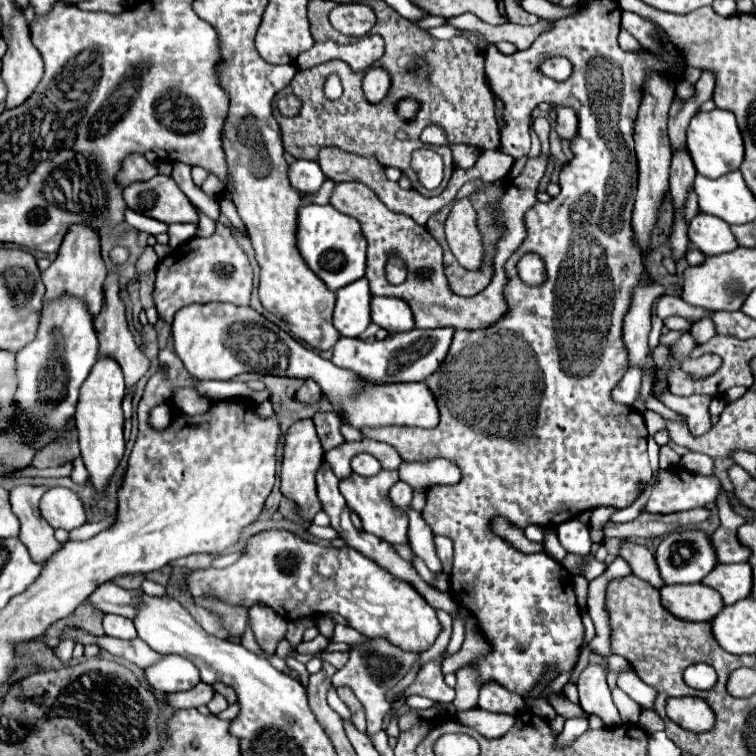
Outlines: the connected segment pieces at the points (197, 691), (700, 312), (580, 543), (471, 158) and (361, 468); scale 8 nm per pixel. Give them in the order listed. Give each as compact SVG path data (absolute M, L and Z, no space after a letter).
M198 683L196 687L188 689L188 691L180 691L180 693L172 693L170 697L170 705L176 709L186 709L186 707L200 707L200 705L208 705L210 699L214 697L214 687L206 685L206 683Z
M662 295L660 303L658 303L658 309L656 309L656 315L662 321L672 317L672 315L678 315L678 317L684 317L684 319L692 319L692 321L700 321L704 317L712 317L714 311L708 311L708 309L702 309L702 307L694 307L694 305L686 303L682 297Z
M578 519L564 521L560 525L560 543L568 553L588 555L590 553L590 533L584 523Z
M464 144L452 145L452 155L454 155L456 167L468 169L476 163L479 157L479 150Z
M358 453L354 459L352 459L352 471L354 473L360 473L360 475L376 475L378 471L380 471L382 467L380 467L380 463L376 461L376 457L374 455L370 455L370 453Z

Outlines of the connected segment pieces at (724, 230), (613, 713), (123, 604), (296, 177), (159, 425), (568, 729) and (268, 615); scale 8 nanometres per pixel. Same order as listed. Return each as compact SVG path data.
M698 213L688 229L688 237L698 251L704 255L720 255L738 247L730 225L714 215Z
M590 663L578 677L580 707L586 713L596 713L606 725L620 725L622 719L612 701L610 687L606 683L606 667L600 663Z
M102 583L90 597L90 605L102 613L116 613L132 619L132 591L116 587L114 583Z
M294 161L290 165L290 181L292 187L304 195L314 195L316 191L320 191L322 183L326 181L326 175L322 173L320 165L316 161Z
M170 404L160 405L152 410L150 414L150 423L153 428L158 430L165 429L172 421L172 413L174 416L175 409L168 405Z
M572 717L572 719L566 719L564 723L564 731L560 735L560 745L564 743L570 743L572 739L576 739L580 733L584 733L588 729L588 719L586 717Z
M254 605L248 615L257 643L268 655L274 655L278 643L286 637L286 621L278 619L266 605Z

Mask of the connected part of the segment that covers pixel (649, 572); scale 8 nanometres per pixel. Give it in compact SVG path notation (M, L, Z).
M624 543L622 545L622 551L620 551L620 557L624 557L630 567L632 567L632 573L642 579L642 581L648 581L650 585L654 585L656 589L662 589L666 583L664 579L660 577L660 571L658 571L658 563L656 563L656 557L650 549L646 549L644 545L632 545L632 543Z

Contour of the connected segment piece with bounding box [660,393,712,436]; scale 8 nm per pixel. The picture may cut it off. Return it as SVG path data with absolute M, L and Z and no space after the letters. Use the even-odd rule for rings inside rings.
M664 393L664 397L660 397L660 401L686 415L689 430L694 436L700 436L712 427L710 423L710 413L708 413L708 405L710 405L710 395L690 395L690 397L676 397L672 393Z

